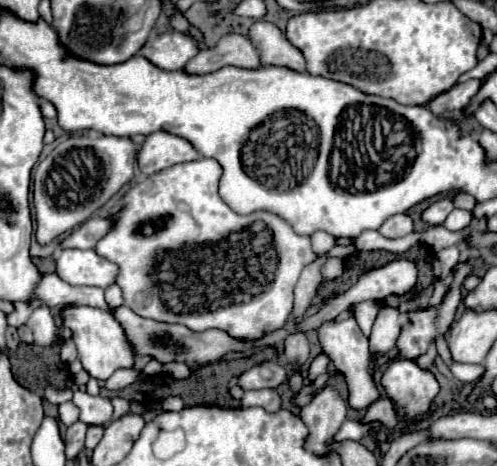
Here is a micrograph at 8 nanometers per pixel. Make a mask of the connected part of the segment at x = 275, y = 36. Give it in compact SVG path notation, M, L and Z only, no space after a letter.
M253 23L249 39L261 53L261 65L279 65L299 73L307 71L305 57L301 55L301 51L297 51L297 47L293 47L273 23Z

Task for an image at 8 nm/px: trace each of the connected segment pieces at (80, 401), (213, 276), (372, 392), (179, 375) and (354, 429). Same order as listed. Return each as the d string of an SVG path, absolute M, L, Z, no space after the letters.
M74 391L72 402L79 407L79 421L87 425L101 425L107 419L113 419L113 405L105 397L93 397L83 391Z
M197 159L159 171L135 187L123 199L115 229L99 243L97 253L119 265L117 285L123 289L125 305L147 319L181 323L193 331L221 329L233 339L261 339L285 327L293 309L293 289L305 265L315 259L311 241L297 235L285 219L269 211L251 215L235 213L217 193L221 165L215 159Z
M345 319L339 323L325 323L319 327L319 341L325 353L331 357L335 369L345 377L347 389L349 389L349 405L353 409L367 409L375 401L381 399L381 387L375 383L371 375L371 353L369 353L369 341L359 329L355 319Z
M167 363L167 365L163 365L163 371L171 373L175 379L185 379L191 375L191 371L185 363Z
M345 421L341 425L341 429L337 431L337 435L333 437L333 443L341 443L341 441L359 441L363 435L367 435L369 431L375 431L379 427L379 423L367 423L367 425L361 425L357 421Z

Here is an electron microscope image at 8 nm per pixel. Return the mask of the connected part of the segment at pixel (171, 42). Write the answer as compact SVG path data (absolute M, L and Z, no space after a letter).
M167 31L149 39L143 45L141 55L147 57L159 69L177 71L183 69L185 63L197 55L197 51L199 49L189 35L183 35L179 31Z

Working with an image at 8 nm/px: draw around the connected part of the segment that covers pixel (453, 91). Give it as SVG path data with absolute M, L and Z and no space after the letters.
M469 79L465 83L459 83L459 85L451 87L449 91L431 99L425 107L429 107L429 111L433 111L433 115L437 115L437 117L445 117L445 115L447 117L459 117L461 109L477 93L479 85L481 85L481 81L477 81L477 79Z

